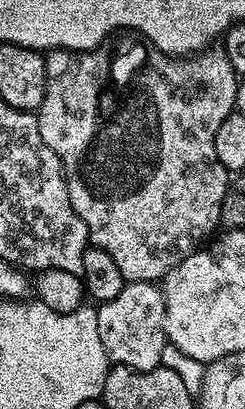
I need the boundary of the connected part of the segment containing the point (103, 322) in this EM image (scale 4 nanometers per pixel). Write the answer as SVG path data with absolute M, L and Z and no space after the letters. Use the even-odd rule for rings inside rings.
M130 281L115 295L115 299L100 302L97 309L99 339L103 339L103 351L113 365L125 365L129 369L151 371L161 365L163 349L167 344L165 335L165 295L160 284L152 281Z

